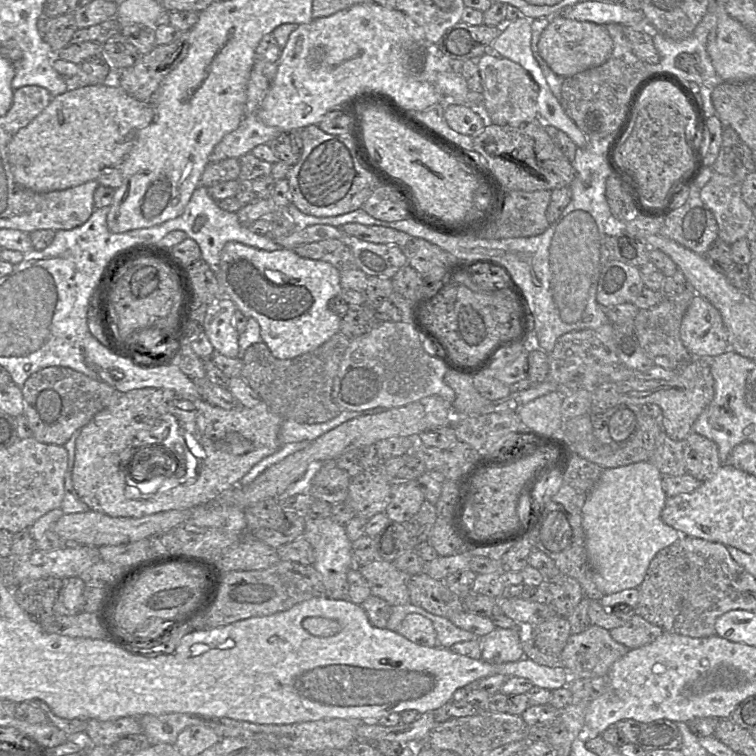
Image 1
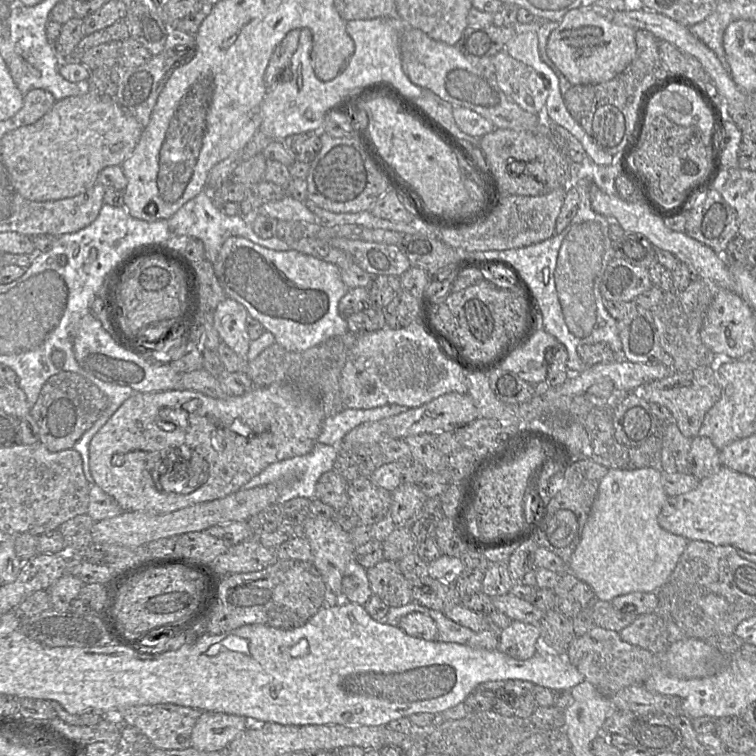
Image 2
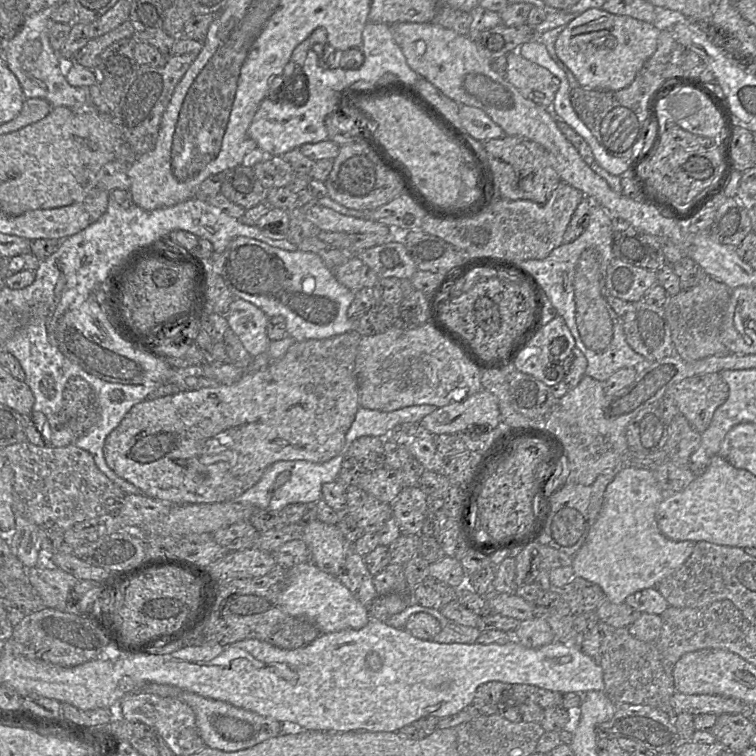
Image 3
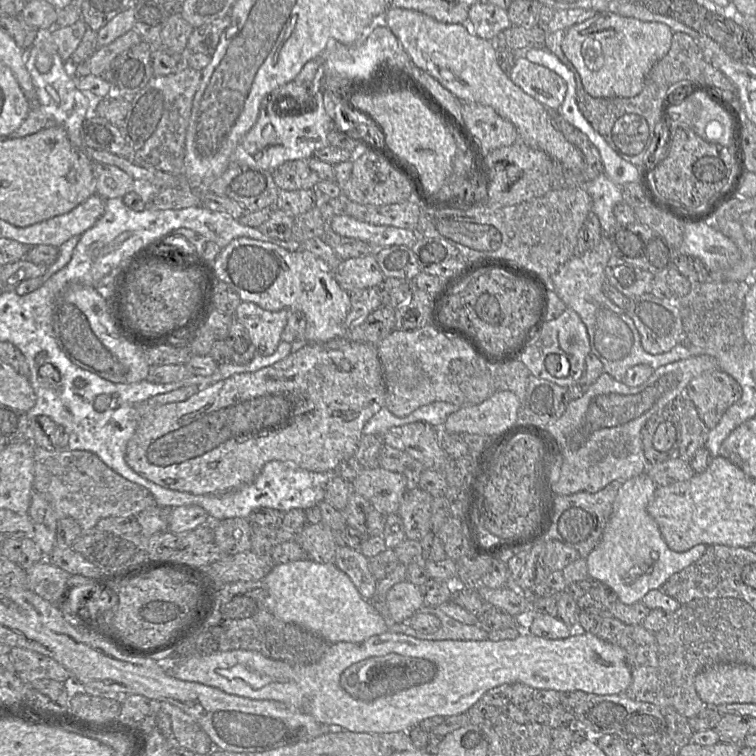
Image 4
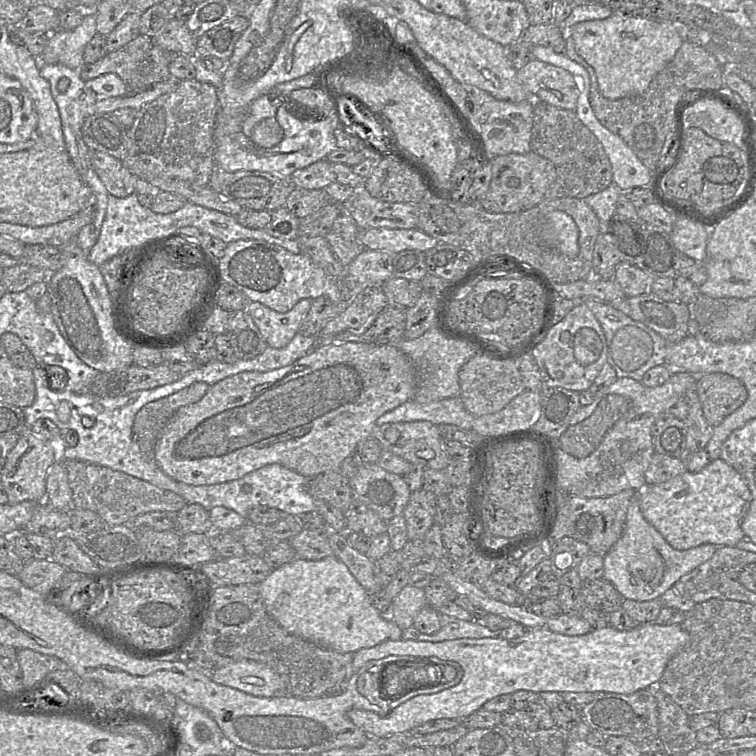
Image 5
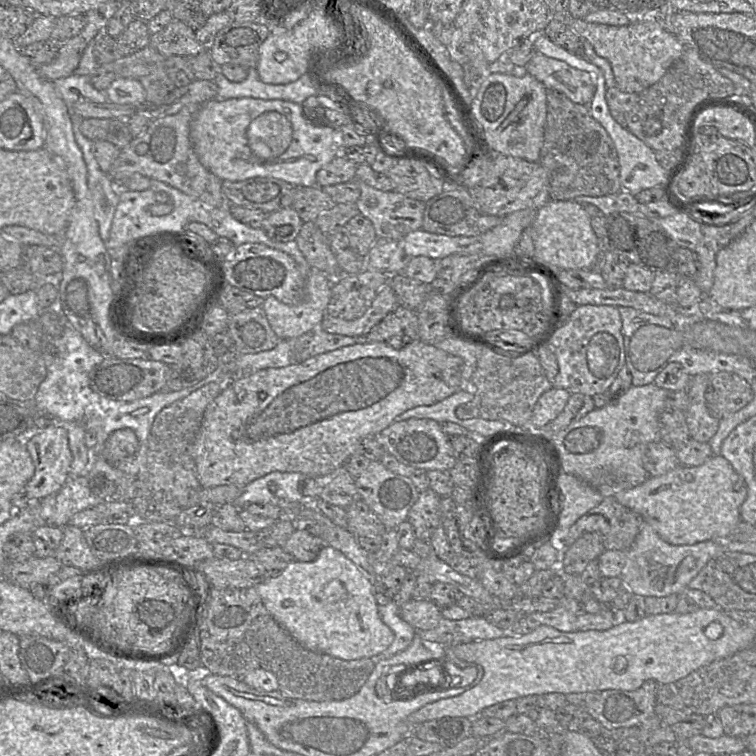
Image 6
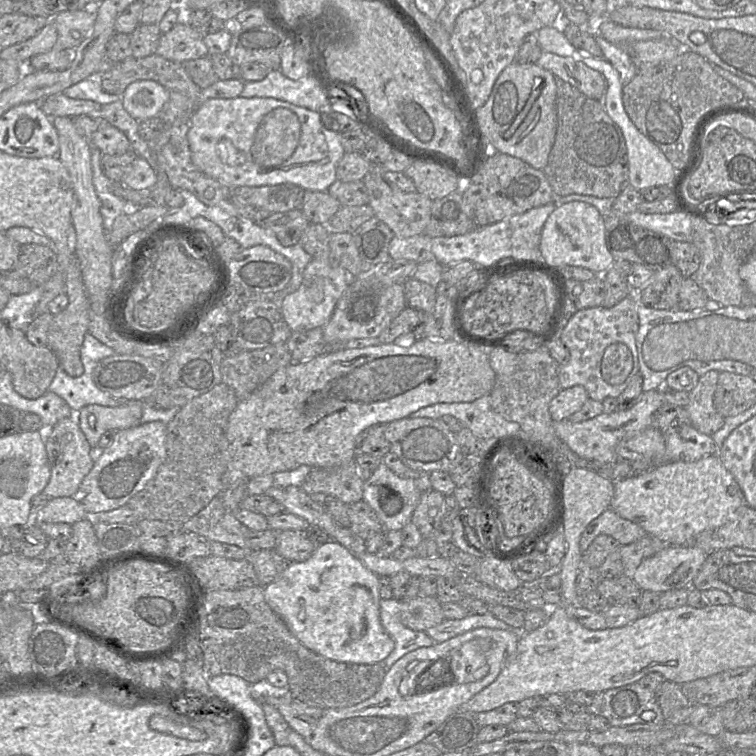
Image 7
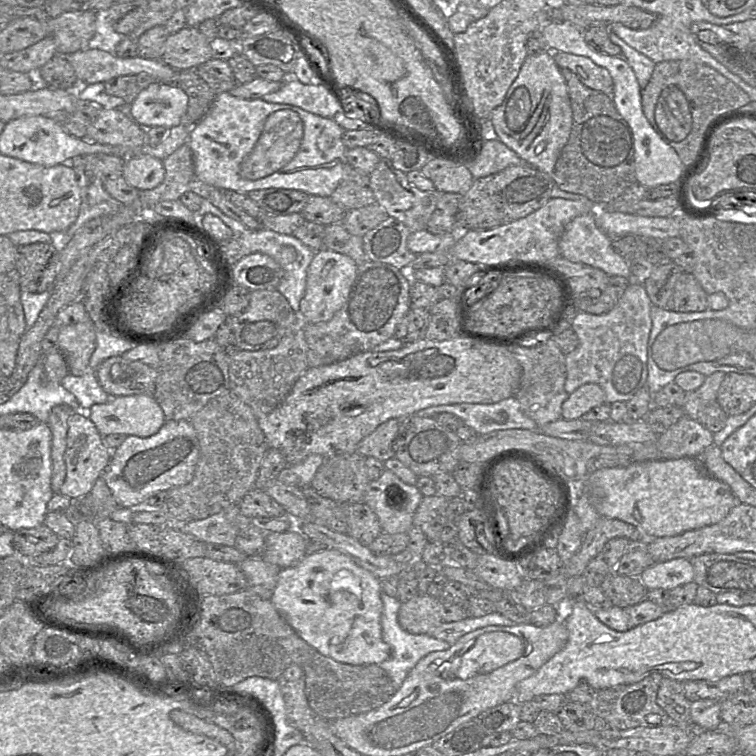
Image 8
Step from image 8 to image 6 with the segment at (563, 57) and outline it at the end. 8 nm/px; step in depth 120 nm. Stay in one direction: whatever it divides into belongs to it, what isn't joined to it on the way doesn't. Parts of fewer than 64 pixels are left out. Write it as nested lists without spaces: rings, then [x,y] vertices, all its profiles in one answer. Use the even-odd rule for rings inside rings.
[[[539,52],[525,66],[526,73],[541,82],[547,90],[556,90],[577,104],[589,104],[596,86],[591,74]]]

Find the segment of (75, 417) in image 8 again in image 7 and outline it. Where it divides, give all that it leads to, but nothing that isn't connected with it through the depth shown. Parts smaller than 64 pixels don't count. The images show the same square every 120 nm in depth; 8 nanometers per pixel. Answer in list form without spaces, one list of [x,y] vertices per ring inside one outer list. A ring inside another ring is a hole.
[[[75,416],[62,419],[51,428],[45,430],[45,447],[51,469],[51,477],[42,493],[50,498],[76,495],[83,478],[93,467],[97,451],[87,442]]]

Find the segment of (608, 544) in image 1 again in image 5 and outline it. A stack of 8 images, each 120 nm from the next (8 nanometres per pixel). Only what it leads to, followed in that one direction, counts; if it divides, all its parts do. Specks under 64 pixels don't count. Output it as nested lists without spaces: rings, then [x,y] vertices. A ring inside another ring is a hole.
[[[636,496],[628,507],[621,537],[604,554],[603,578],[610,581],[625,599],[650,601],[660,598],[682,576],[709,560],[717,548],[713,544],[703,544],[687,550],[674,549],[645,519]]]

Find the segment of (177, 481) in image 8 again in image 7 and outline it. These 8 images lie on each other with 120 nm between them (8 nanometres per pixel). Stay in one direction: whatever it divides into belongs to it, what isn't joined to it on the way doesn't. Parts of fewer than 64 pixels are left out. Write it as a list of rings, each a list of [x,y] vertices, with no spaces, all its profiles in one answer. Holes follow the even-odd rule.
[[[145,422],[132,428],[118,430],[112,443],[96,452],[93,467],[83,478],[76,495],[72,497],[84,506],[88,516],[125,506],[136,493],[145,489],[165,460],[165,423]]]

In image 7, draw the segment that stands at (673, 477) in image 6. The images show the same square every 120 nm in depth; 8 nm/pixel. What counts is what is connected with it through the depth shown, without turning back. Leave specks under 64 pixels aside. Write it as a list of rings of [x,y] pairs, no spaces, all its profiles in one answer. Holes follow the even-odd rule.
[[[715,453],[694,462],[663,463],[648,472],[615,482],[610,508],[622,518],[638,524],[647,535],[656,537],[664,544],[682,546],[690,544],[698,535],[728,523],[744,504],[742,489]]]

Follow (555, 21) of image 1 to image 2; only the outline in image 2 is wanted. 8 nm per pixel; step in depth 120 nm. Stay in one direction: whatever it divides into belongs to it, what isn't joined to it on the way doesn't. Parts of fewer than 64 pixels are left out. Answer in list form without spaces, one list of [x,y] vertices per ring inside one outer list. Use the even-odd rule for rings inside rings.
[[[592,8],[568,11],[547,41],[546,53],[572,85],[598,84],[622,72],[636,55],[636,29],[613,23]]]

